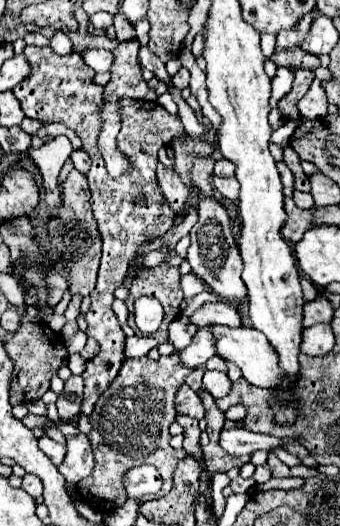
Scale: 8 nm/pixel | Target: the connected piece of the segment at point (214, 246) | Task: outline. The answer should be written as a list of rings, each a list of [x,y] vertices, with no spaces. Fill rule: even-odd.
[[[198,196],[198,222],[190,230],[190,248],[186,260],[192,266],[192,272],[208,284],[216,296],[220,296],[224,302],[242,306],[248,298],[248,290],[242,280],[242,258],[236,244],[236,238],[232,234],[230,218],[226,208],[216,200],[208,196]]]

